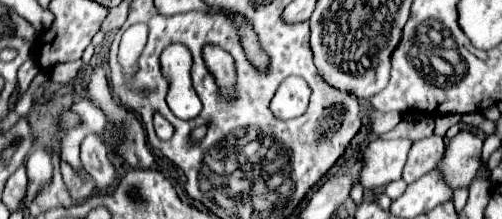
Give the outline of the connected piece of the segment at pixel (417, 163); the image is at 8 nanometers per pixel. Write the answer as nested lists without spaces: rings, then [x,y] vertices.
[[[432,135],[432,137],[426,137],[426,139],[416,141],[412,145],[412,149],[410,149],[408,163],[404,167],[402,179],[406,183],[416,181],[424,173],[432,171],[438,165],[438,161],[442,159],[442,155],[444,155],[444,141],[442,141],[442,137]]]

